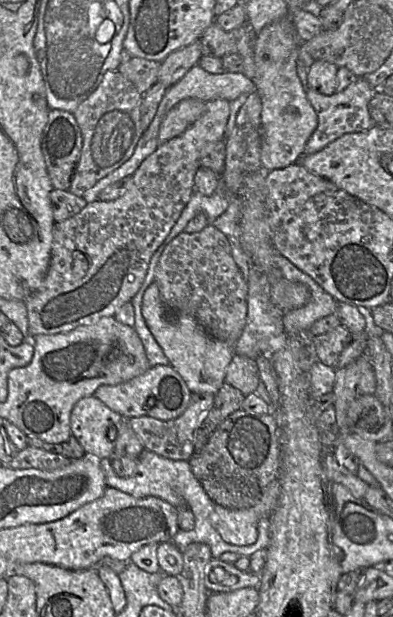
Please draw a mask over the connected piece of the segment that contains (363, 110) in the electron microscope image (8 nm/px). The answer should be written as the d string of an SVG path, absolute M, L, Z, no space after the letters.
M359 78L344 90L332 95L326 95L307 89L306 95L316 111L318 125L306 144L305 154L314 154L345 134L361 132L373 128L374 121L370 116L368 104L374 95L374 91L375 88L363 78Z

